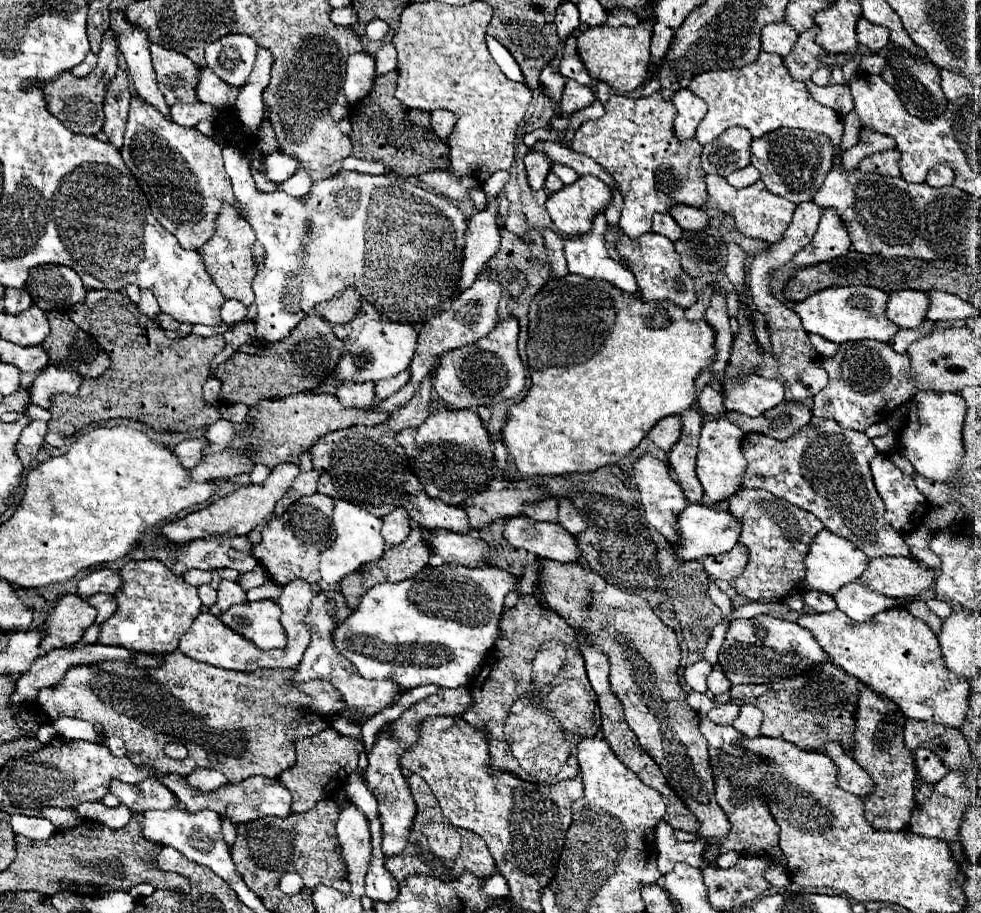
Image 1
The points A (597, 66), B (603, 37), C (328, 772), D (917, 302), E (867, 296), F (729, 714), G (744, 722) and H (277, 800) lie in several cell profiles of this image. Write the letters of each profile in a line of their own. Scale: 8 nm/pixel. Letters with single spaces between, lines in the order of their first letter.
A B
C
D
E
F
G
H

